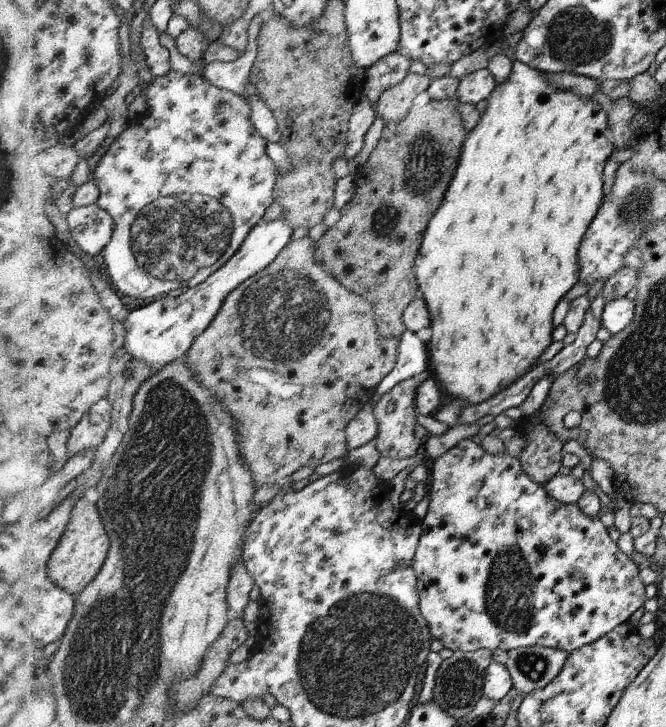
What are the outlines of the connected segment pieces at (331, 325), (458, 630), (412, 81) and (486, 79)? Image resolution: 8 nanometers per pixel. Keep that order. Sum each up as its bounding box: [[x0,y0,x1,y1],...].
[[188,236,399,488],[412,439,644,653],[375,72,433,123],[455,69,497,105]]

